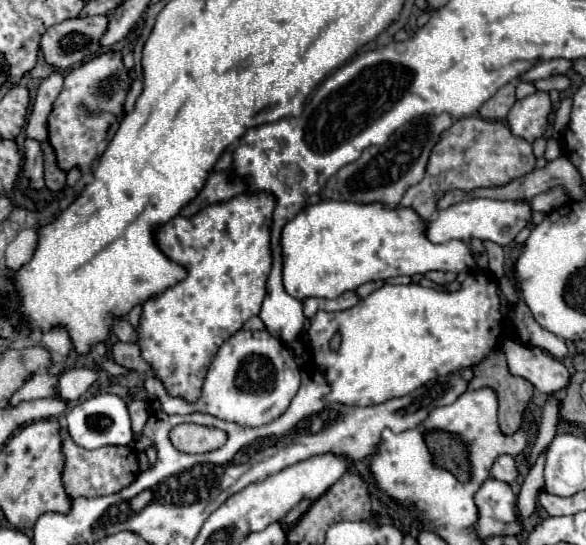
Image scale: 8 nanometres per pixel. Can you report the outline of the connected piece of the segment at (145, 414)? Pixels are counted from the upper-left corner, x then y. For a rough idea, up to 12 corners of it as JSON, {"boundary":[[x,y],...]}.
{"boundary":[[145,401],[129,405],[133,439],[137,441],[149,409]]}

